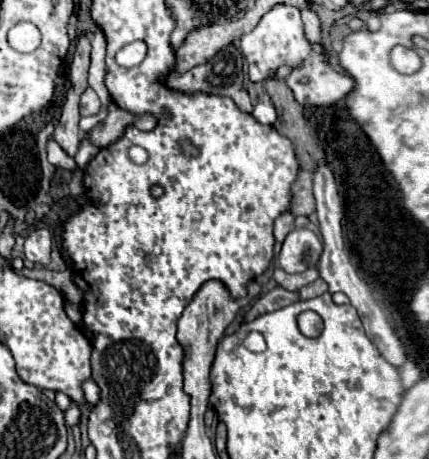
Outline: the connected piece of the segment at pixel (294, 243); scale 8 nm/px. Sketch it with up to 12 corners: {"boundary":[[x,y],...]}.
{"boundary":[[293,229],[277,263],[301,273],[319,261],[323,243],[313,231]]}

